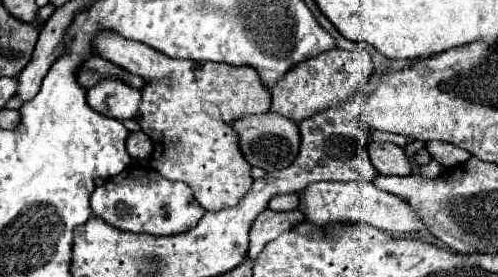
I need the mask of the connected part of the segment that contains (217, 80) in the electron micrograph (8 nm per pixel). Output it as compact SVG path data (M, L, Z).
M108 28L98 30L92 48L104 60L146 80L140 102L140 126L153 142L152 168L164 178L186 182L204 210L214 212L234 206L254 180L250 166L238 152L238 136L234 136L230 120L244 114L268 112L272 104L272 96L262 88L254 68L174 60Z

